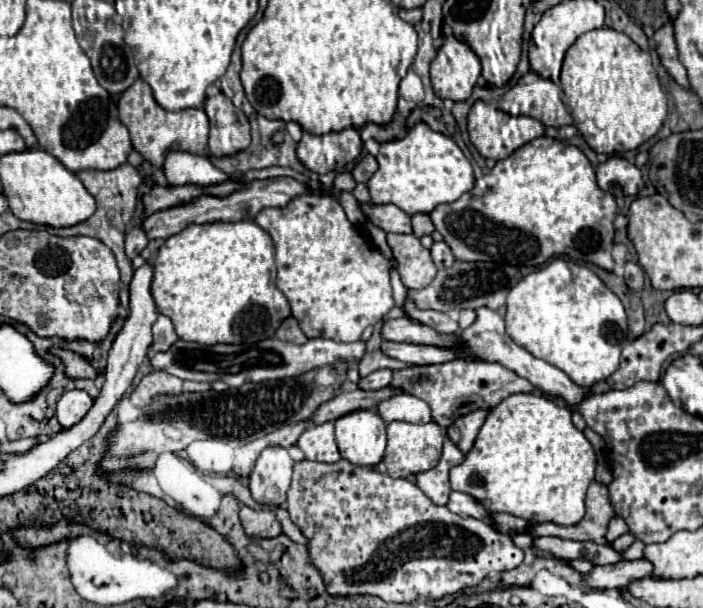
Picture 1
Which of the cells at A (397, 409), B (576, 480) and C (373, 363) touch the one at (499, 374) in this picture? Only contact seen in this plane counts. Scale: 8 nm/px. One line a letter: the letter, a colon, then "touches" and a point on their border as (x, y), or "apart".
A: touches (421, 400)
B: touches (509, 395)
C: touches (401, 368)

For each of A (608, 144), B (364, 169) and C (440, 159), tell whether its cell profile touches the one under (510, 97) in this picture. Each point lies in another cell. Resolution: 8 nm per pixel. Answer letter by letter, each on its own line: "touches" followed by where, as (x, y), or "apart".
A: touches (565, 103)
B: apart
C: apart

